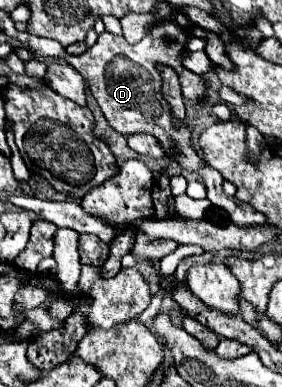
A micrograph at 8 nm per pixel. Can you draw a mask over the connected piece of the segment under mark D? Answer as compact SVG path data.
M108 31L100 33L96 43L82 55L68 55L58 41L52 41L52 39L40 39L40 37L34 37L30 33L18 33L16 35L16 41L20 41L22 45L30 47L32 51L36 51L38 55L42 57L62 57L64 61L68 61L70 65L74 65L82 75L84 79L88 81L88 87L92 91L92 95L96 97L104 117L108 119L110 127L114 131L118 131L120 135L128 137L128 135L134 135L134 133L152 133L158 137L158 141L164 145L166 149L166 155L172 157L176 163L180 163L184 169L190 169L190 171L196 171L206 189L208 189L208 201L220 209L224 209L228 215L230 215L230 221L238 227L252 227L252 225L260 225L266 223L266 217L260 215L260 211L254 211L254 207L250 207L248 203L242 203L234 197L228 197L224 191L222 191L222 175L218 175L216 169L204 165L200 161L200 157L196 155L192 143L190 143L190 129L188 125L184 127L174 127L172 123L172 115L170 115L170 105L166 103L166 99L162 97L162 91L160 91L160 73L156 71L156 63L166 63L170 67L176 69L176 73L180 75L180 83L182 83L182 95L186 101L190 101L194 107L200 107L200 97L204 97L204 79L200 75L194 75L192 71L184 69L182 67L182 51L184 51L184 45L174 41L174 47L168 45L168 41L164 37L158 37L156 31L150 31L140 43L136 45L130 45L124 37L120 35L112 35Z

